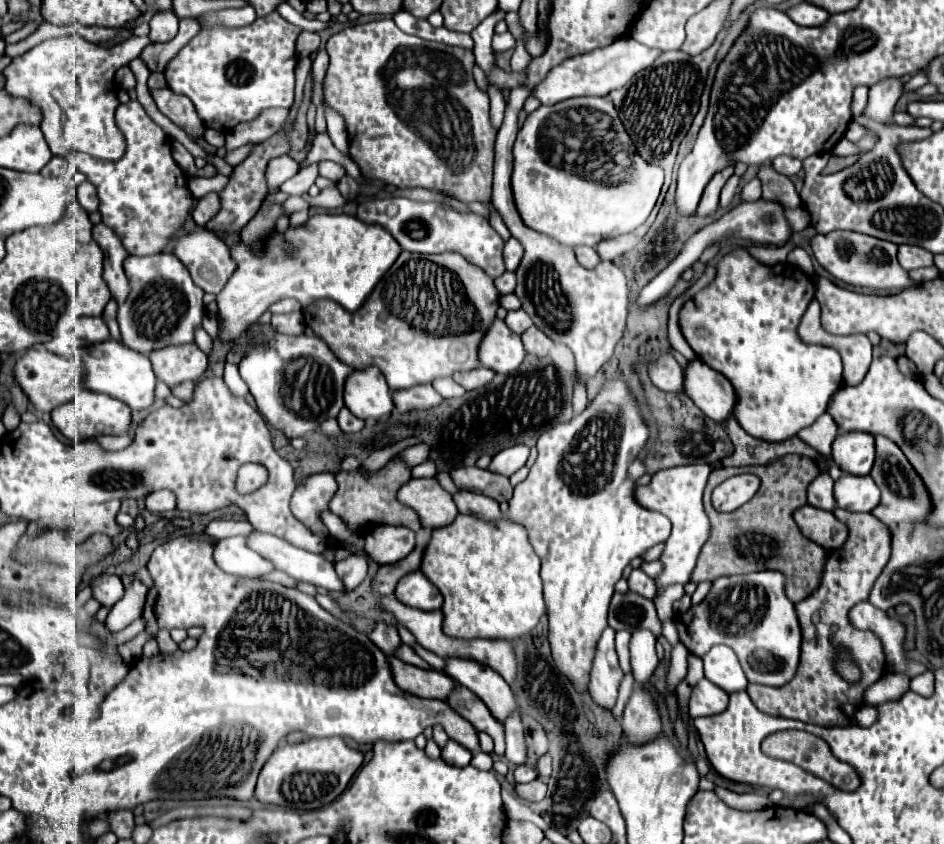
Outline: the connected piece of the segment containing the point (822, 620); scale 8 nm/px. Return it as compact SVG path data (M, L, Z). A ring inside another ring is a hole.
M836 508L834 516L846 524L848 538L842 548L834 550L834 560L832 552L828 552L826 568L818 588L806 600L796 604L798 622L802 624L802 656L798 672L794 674L794 680L790 680L790 684L784 684L780 688L748 684L746 692L758 710L772 716L792 718L818 726L854 726L854 712L858 706L862 706L862 694L870 684L882 678L886 656L882 640L878 640L874 632L858 630L850 624L848 610L854 604L868 600L872 584L890 558L892 534L888 526L872 514L854 514ZM840 646L848 648L862 668L862 680L858 684L848 684L834 672L834 656L836 648Z

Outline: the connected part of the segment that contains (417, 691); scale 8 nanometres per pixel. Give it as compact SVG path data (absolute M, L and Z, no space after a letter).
M390 656L390 668L394 670L394 680L398 682L398 686L418 698L446 700L450 690L454 690L454 682L442 672L416 668L394 656Z

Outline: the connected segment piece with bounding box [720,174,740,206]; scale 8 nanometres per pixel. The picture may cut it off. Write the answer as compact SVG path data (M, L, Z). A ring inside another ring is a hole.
M730 176L730 180L724 184L724 188L722 188L722 194L720 194L720 202L724 204L724 206L728 206L730 204L730 200L736 196L736 192L738 192L738 184L740 184L740 176Z

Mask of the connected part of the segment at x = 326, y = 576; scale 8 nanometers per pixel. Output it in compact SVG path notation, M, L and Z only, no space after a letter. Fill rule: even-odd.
M258 530L248 534L248 544L254 552L270 560L276 570L286 572L298 582L310 582L326 590L344 590L342 580L334 572L334 564L326 562L320 554L300 550L298 546L292 546L278 536L270 536Z

